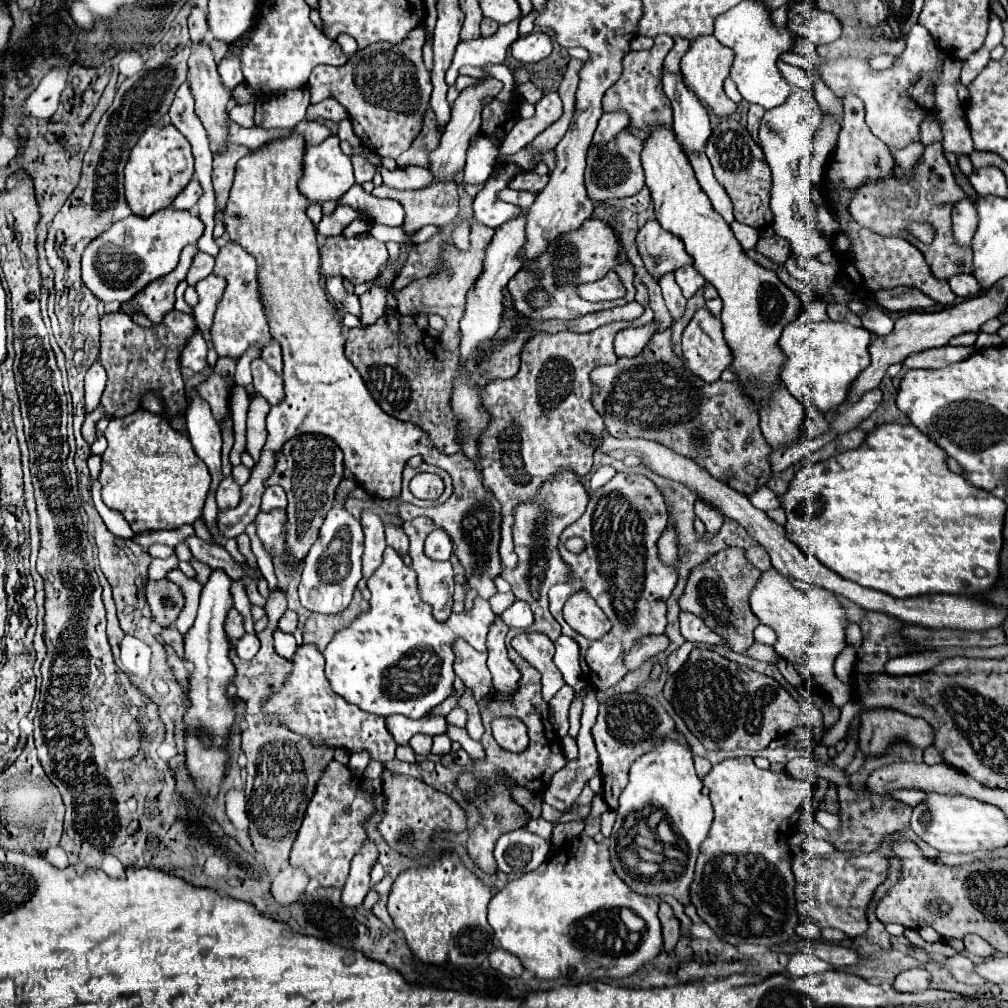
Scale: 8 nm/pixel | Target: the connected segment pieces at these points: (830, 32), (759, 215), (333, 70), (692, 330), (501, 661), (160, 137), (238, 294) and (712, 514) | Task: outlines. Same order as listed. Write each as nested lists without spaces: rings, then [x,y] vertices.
[[[793,1],[789,7],[789,29],[801,37],[807,37],[815,47],[835,41],[843,25],[833,13],[819,13],[817,7]]]
[[[719,123],[711,137],[707,139],[705,153],[713,165],[715,179],[725,187],[733,201],[733,215],[739,223],[755,229],[771,225],[773,213],[769,209],[769,189],[771,189],[771,169],[763,157],[761,147],[751,139],[749,131],[741,123]]]
[[[419,27],[403,45],[369,45],[351,55],[341,67],[317,65],[307,83],[311,103],[319,103],[333,95],[349,111],[353,129],[363,143],[371,151],[381,151],[381,157],[397,159],[419,133],[421,117],[433,89],[429,71],[421,59],[423,43],[425,31]]]
[[[707,307],[695,311],[683,331],[683,357],[691,373],[705,383],[719,379],[731,363],[731,351],[723,339],[721,321]]]
[[[497,619],[491,625],[491,633],[487,637],[487,651],[489,651],[487,667],[493,675],[495,697],[499,701],[509,699],[519,689],[519,679],[521,679],[517,665],[507,657],[507,647],[505,647],[507,631],[509,627],[501,619]]]
[[[151,125],[129,153],[123,169],[125,199],[135,215],[151,215],[163,207],[173,205],[177,193],[193,179],[193,155],[189,141],[175,125]]]
[[[227,241],[227,245],[221,247],[219,253],[215,255],[213,273],[227,281],[227,287],[217,303],[213,325],[211,325],[211,341],[217,355],[239,359],[253,345],[259,345],[261,349],[265,349],[273,337],[269,331],[265,305],[261,301],[257,259],[249,251],[245,251],[241,245],[237,245],[237,241]]]
[[[701,499],[695,501],[695,515],[705,523],[705,529],[709,533],[717,533],[725,521],[719,509],[711,509],[711,505],[707,505],[707,501],[701,501]]]

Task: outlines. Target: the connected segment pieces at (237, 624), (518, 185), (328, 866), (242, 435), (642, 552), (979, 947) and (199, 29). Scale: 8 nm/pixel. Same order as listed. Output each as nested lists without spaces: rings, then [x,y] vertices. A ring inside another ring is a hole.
[[[233,609],[231,615],[229,615],[229,619],[227,619],[227,635],[229,635],[233,641],[237,641],[237,639],[241,639],[241,637],[245,635],[243,615],[241,615],[237,609]]]
[[[527,171],[527,173],[517,173],[515,179],[509,183],[509,187],[519,189],[519,191],[537,191],[539,193],[539,189],[543,189],[547,185],[547,181],[549,181],[549,175],[539,177],[537,173]]]
[[[335,759],[329,761],[315,785],[315,793],[303,815],[303,823],[289,855],[289,865],[301,869],[309,877],[315,877],[321,887],[341,889],[345,885],[351,859],[361,851],[367,839],[363,821],[373,811],[373,801],[369,793],[357,787],[359,781],[361,777],[355,777],[345,765],[337,763]]]
[[[234,386],[231,393],[231,412],[233,419],[234,445],[229,459],[233,466],[241,464],[241,454],[246,450],[246,420],[250,400],[242,386]]]
[[[617,473],[607,485],[603,485],[601,489],[591,493],[587,511],[583,513],[583,517],[579,521],[575,521],[573,525],[569,525],[565,529],[565,533],[561,535],[558,549],[561,557],[565,559],[565,563],[571,567],[573,571],[573,579],[583,579],[583,589],[589,591],[589,595],[599,603],[599,607],[605,611],[605,615],[613,621],[611,631],[597,639],[591,641],[587,637],[583,637],[581,633],[577,633],[575,629],[571,629],[571,625],[565,623],[563,619],[563,603],[565,599],[577,591],[575,585],[571,583],[557,583],[551,591],[549,591],[549,609],[553,613],[553,617],[561,623],[563,627],[563,635],[573,637],[579,647],[581,647],[581,669],[583,669],[583,677],[585,681],[595,689],[595,691],[607,691],[611,689],[615,683],[619,683],[629,669],[625,667],[625,655],[629,653],[631,645],[635,645],[635,641],[639,637],[647,637],[647,635],[659,635],[665,633],[667,627],[667,599],[671,597],[671,591],[675,589],[677,581],[679,581],[679,573],[677,573],[677,565],[667,565],[659,559],[659,551],[657,551],[657,539],[663,533],[667,525],[667,505],[665,499],[661,495],[661,491],[655,487],[655,483],[651,479],[647,479],[645,475],[635,475],[635,473]],[[571,537],[581,537],[585,541],[585,549],[581,553],[571,553],[565,549],[565,541]]]
[[[967,935],[965,939],[965,947],[967,947],[967,951],[969,951],[969,955],[973,955],[973,957],[991,957],[991,955],[995,955],[995,949],[989,945],[989,943],[985,943],[979,935]]]
[[[193,9],[189,15],[189,35],[195,45],[199,45],[207,35],[207,15],[203,9]]]

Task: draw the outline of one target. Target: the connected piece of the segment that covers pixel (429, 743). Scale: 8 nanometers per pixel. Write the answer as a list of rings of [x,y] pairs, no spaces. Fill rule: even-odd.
[[[415,735],[411,741],[409,741],[409,745],[413,747],[413,751],[415,753],[419,753],[419,755],[431,755],[431,747],[433,747],[433,737],[431,735]]]

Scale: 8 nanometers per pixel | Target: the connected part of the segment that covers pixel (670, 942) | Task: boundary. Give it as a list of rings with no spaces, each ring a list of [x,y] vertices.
[[[661,901],[659,905],[659,919],[661,919],[661,929],[663,929],[663,949],[673,951],[681,933],[679,933],[679,921],[675,919],[671,907]]]

